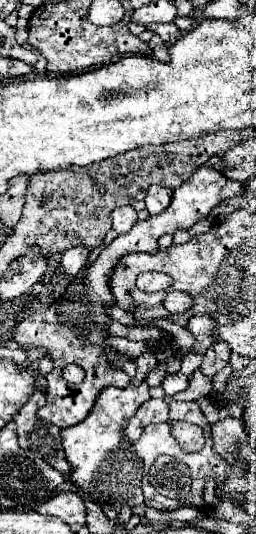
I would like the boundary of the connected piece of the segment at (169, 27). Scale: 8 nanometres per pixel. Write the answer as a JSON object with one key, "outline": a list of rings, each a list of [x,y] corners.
{"outline":[[[152,23],[152,25],[146,25],[146,29],[160,35],[168,45],[172,45],[180,37],[180,29],[174,23]]]}

